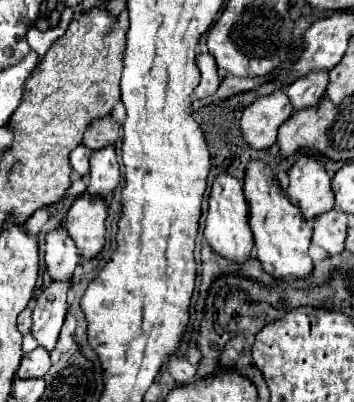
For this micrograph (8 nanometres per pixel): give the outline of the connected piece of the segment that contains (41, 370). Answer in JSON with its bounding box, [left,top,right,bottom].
[17,347,51,379]

